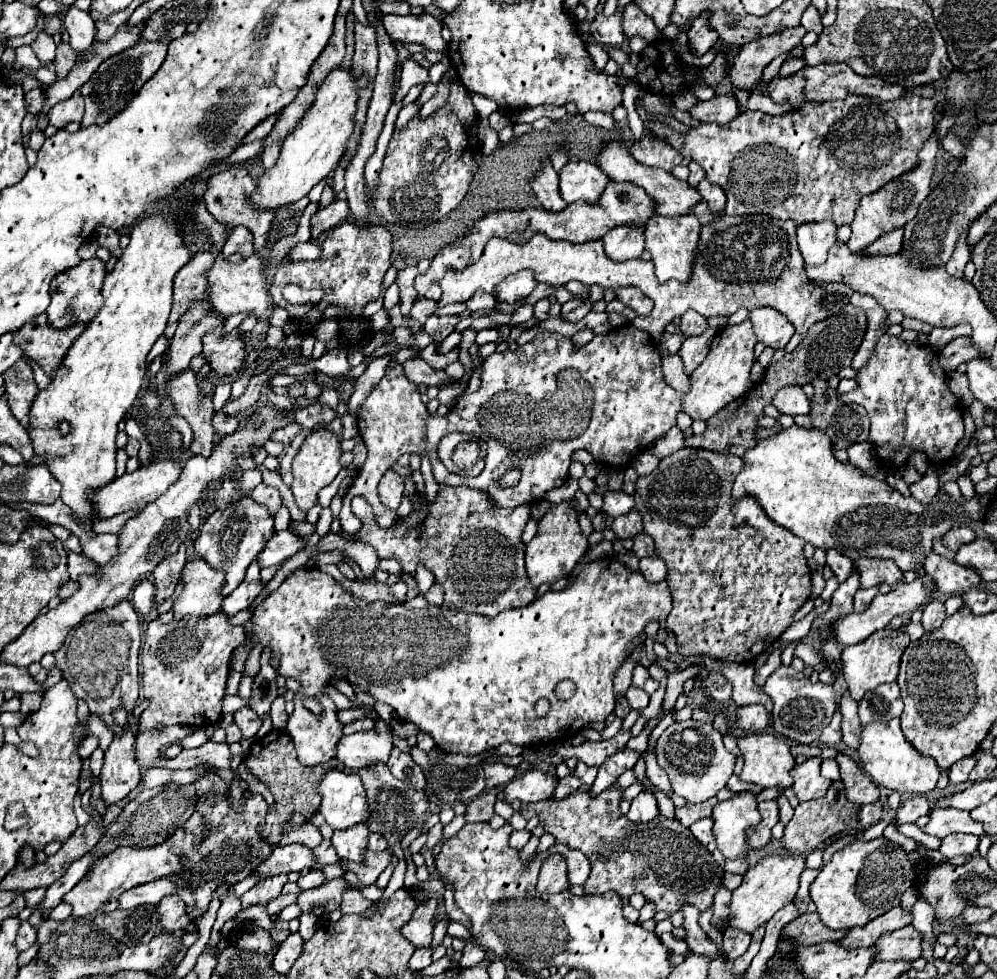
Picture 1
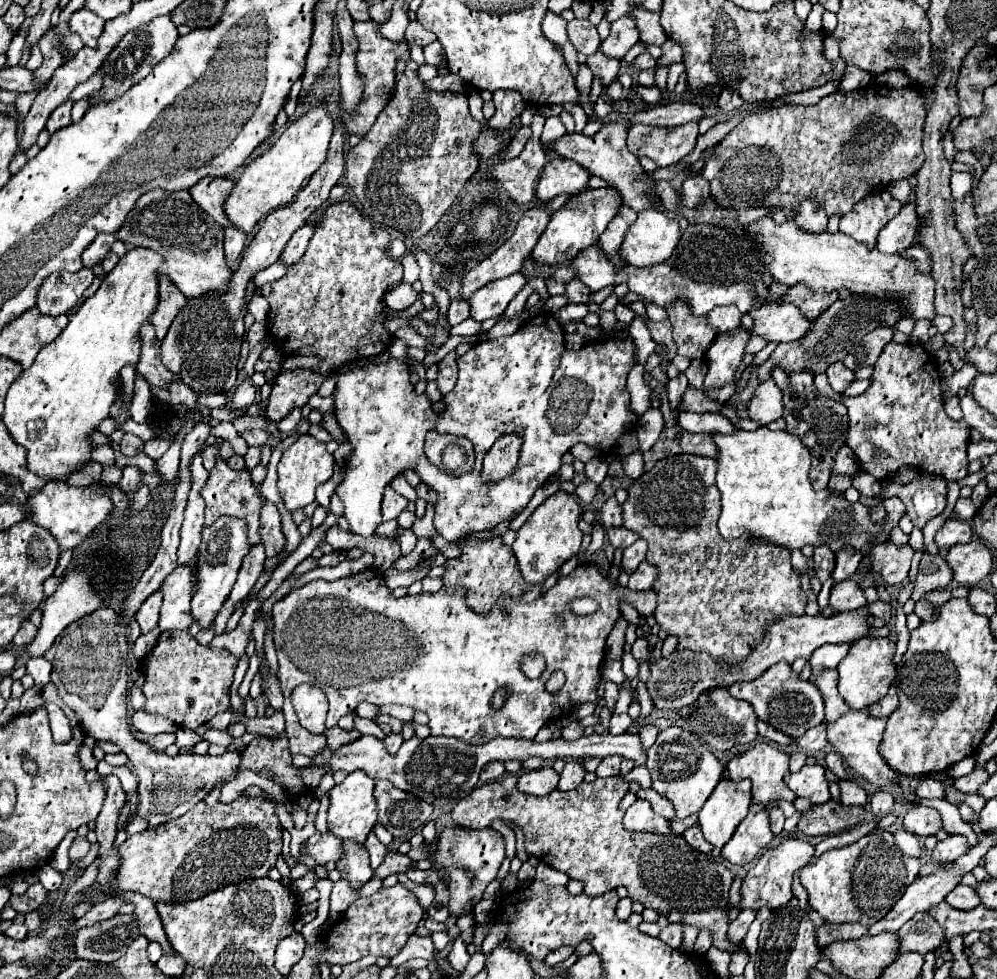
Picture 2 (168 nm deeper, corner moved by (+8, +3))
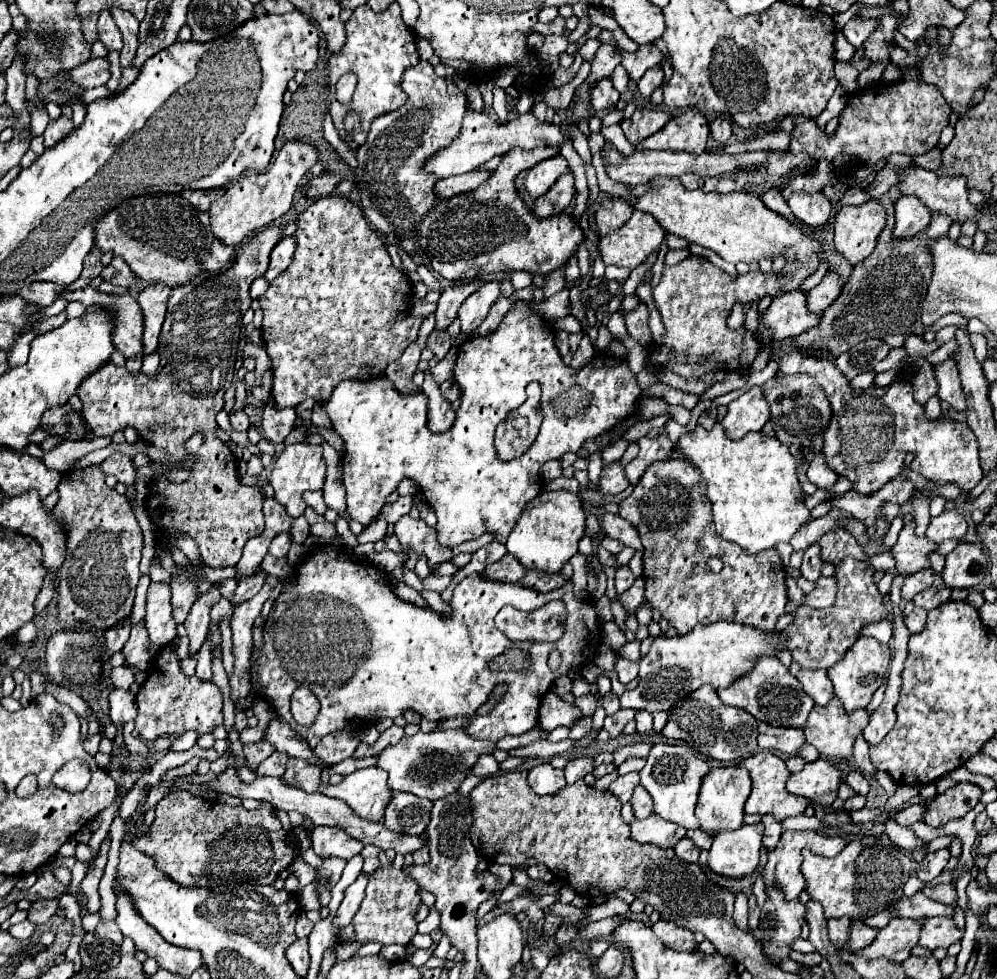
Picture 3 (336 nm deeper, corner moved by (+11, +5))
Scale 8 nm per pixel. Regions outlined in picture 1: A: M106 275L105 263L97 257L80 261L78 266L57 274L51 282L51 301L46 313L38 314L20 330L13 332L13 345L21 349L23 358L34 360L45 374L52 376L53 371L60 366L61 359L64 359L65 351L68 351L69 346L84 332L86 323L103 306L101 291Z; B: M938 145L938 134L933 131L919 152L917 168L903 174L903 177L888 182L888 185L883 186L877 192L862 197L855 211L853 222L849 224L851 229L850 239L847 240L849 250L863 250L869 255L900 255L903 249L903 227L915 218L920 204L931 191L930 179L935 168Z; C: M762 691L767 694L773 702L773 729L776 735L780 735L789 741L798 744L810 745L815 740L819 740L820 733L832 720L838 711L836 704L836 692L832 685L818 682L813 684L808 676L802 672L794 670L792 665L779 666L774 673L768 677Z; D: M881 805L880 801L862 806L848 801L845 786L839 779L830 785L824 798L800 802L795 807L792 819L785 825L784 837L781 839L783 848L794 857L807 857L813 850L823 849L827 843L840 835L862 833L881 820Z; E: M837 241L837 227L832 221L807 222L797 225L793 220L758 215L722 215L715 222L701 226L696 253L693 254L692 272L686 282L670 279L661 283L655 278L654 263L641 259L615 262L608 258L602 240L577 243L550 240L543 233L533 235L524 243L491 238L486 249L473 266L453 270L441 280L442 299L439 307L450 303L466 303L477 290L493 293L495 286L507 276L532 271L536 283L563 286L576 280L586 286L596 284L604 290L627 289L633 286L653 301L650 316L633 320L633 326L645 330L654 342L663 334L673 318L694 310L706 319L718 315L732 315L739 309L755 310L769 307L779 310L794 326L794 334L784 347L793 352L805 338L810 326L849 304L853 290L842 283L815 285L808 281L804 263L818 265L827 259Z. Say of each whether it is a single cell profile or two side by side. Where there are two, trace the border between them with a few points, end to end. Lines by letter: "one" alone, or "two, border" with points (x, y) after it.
A: two, border (46, 312), (47, 320), (55, 326), (65, 326), (76, 321), (83, 321), (85, 323)
B: two, border (902, 227), (896, 227), (880, 235), (866, 250)
C: one
D: one
E: two, border (797, 225), (796, 243), (805, 262)

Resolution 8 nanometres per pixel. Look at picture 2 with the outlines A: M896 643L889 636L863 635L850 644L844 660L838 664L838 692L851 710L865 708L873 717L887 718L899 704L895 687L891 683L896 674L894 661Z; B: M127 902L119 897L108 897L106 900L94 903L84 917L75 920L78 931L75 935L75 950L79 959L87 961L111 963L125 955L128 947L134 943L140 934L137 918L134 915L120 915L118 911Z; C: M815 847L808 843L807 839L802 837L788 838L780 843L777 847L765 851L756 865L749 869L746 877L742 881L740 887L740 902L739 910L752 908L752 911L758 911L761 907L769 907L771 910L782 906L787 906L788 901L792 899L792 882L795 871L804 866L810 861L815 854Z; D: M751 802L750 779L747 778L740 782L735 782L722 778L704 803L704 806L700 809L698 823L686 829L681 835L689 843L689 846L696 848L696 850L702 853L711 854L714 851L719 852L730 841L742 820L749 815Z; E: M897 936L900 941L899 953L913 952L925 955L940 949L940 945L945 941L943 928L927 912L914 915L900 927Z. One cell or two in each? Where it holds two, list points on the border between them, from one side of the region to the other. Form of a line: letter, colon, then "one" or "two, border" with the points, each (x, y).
A: two, border (891, 686), (882, 697), (870, 703), (866, 708)
B: two, border (118, 913), (107, 919), (78, 928)
C: one
D: two, border (699, 823), (701, 833), (714, 850)
E: one

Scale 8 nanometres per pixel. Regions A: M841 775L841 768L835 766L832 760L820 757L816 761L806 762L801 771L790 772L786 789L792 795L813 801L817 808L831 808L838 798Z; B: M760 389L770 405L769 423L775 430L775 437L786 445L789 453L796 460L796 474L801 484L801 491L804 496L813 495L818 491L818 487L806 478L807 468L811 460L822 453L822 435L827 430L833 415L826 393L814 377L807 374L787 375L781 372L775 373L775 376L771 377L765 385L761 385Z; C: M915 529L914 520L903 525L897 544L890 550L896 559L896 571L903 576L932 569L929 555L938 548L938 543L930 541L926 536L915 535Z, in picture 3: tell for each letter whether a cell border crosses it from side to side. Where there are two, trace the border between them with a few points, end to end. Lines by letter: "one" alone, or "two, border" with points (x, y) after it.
A: one
B: one
C: one

